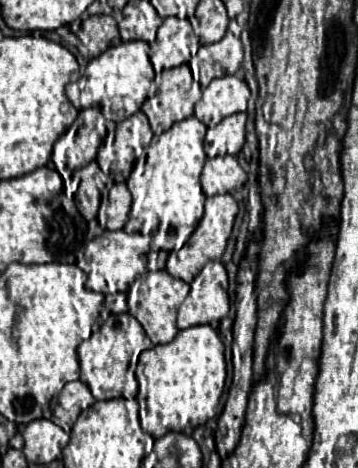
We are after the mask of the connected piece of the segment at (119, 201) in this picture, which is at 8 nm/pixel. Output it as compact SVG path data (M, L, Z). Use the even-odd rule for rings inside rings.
M115 184L109 190L107 204L101 204L97 220L103 230L121 230L129 220L131 210L131 194L127 184Z

